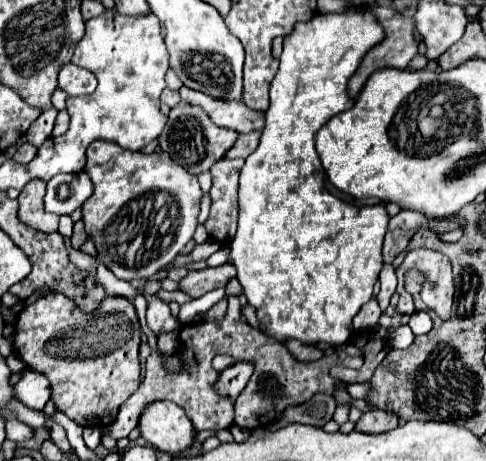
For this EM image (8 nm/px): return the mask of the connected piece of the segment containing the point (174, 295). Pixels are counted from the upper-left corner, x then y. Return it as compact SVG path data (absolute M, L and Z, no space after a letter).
M161 289L160 291L157 292L157 296L163 299L163 301L165 301L168 304L170 302L177 302L179 305L182 305L192 300L192 298L190 298L186 293L180 290L168 292Z

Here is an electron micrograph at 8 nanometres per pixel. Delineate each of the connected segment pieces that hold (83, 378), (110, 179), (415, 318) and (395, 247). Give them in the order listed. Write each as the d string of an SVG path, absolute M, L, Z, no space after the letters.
M49 293L19 313L13 351L51 381L51 399L59 411L81 427L101 429L113 423L119 407L141 383L139 337L135 307L125 297L107 297L97 311L85 315L65 295Z
M95 141L87 149L85 171L95 185L95 193L85 201L81 209L85 231L97 247L97 259L119 279L133 281L155 275L165 265L169 265L193 237L203 191L197 177L179 167L167 153L143 155L139 151L127 151L115 143Z
M415 311L411 317L409 317L409 327L415 335L425 335L431 331L431 317L429 313L425 311Z
M401 211L389 221L389 231L385 235L385 247L383 247L383 261L391 263L401 251L405 251L407 243L411 241L413 233L419 227L429 227L433 231L449 231L457 229L459 223L455 219L451 221L439 221L439 219L425 219L421 213L415 211Z

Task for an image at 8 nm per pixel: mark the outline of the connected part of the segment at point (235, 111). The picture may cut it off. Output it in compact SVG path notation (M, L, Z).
M181 87L179 93L183 101L203 107L211 121L217 123L219 127L233 129L237 133L261 131L265 127L265 113L251 111L243 101L219 101L187 87Z

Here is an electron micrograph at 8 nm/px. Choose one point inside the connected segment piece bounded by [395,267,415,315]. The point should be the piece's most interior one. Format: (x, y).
(405, 306)

